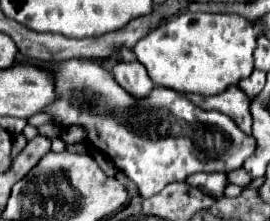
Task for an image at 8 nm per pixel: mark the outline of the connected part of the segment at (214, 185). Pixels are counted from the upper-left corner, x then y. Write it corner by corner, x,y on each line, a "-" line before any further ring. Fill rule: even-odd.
211,172
211,174
195,174
195,176
189,176
187,182
199,190
203,190
205,194
211,194
211,196
217,196
221,198
225,186
229,184
227,180
227,174
223,172

